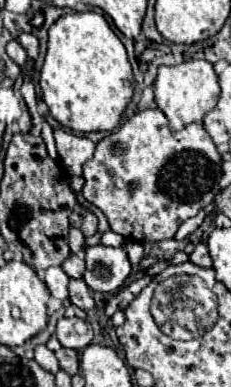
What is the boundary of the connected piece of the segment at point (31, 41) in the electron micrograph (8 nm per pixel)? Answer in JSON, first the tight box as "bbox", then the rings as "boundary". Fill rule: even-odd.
{"bbox":[16,33,38,61],"boundary":[[[22,33],[16,37],[16,41],[24,47],[26,53],[32,61],[38,57],[38,39],[32,33]]]}

